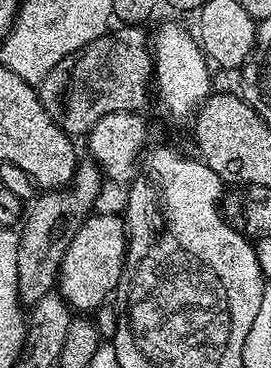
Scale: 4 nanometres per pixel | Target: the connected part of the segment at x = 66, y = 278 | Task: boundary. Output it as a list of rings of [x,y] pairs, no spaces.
[[[96,214],[86,218],[79,232],[75,232],[75,240],[71,240],[61,261],[61,273],[55,279],[65,303],[77,312],[96,312],[106,305],[108,298],[105,297],[108,294],[110,297],[120,286],[121,273],[125,271],[127,231],[124,217]]]

